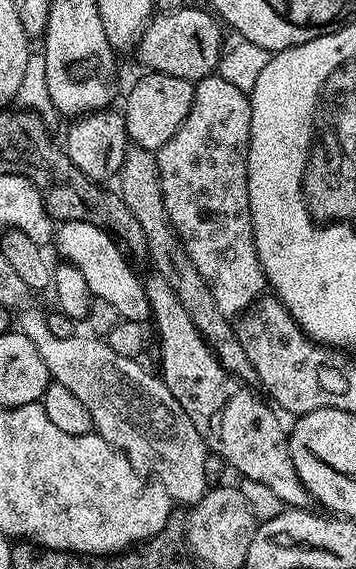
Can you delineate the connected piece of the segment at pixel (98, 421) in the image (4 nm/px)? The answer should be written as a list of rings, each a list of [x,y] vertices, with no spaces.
[[[24,308],[18,314],[18,330],[35,345],[39,357],[43,358],[43,363],[48,369],[50,378],[70,390],[86,406],[96,434],[104,437],[105,441],[125,455],[132,467],[143,477],[159,479],[159,482],[167,489],[170,500],[176,504],[177,502],[185,503],[184,505],[197,503],[209,487],[209,481],[207,481],[209,450],[190,417],[184,412],[179,401],[172,396],[164,379],[145,369],[142,362],[120,356],[102,338],[83,333],[75,337],[67,337],[66,340],[52,336],[51,329],[47,326],[46,314],[31,308]]]

